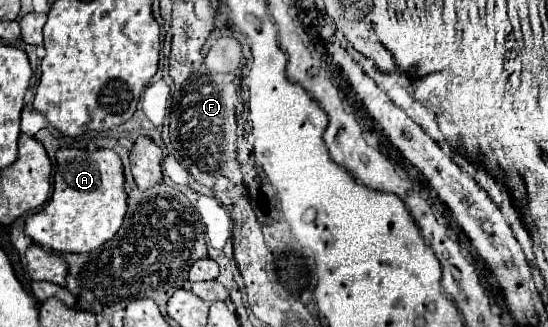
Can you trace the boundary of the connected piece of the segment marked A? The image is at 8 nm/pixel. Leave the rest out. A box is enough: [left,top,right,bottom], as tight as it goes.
[24,150,126,252]

